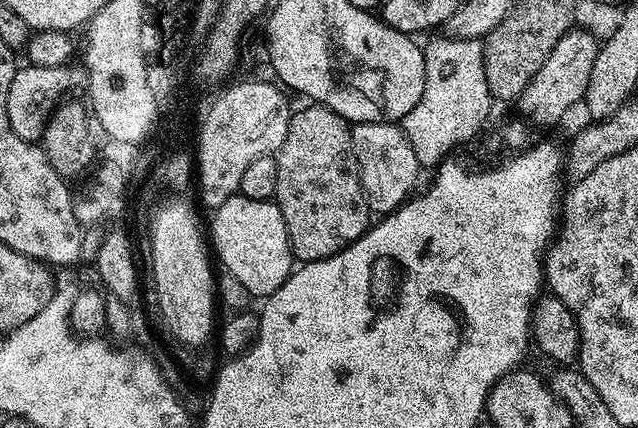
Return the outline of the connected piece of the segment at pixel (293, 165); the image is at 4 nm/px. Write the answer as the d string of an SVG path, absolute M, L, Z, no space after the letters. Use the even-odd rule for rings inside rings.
M304 104L304 109L296 108L291 114L291 122L275 157L277 163L277 191L274 202L279 206L285 219L287 238L291 244L291 256L296 262L320 261L339 253L347 245L352 245L369 228L367 200L359 178L359 164L351 142L351 125L337 111L324 105Z

